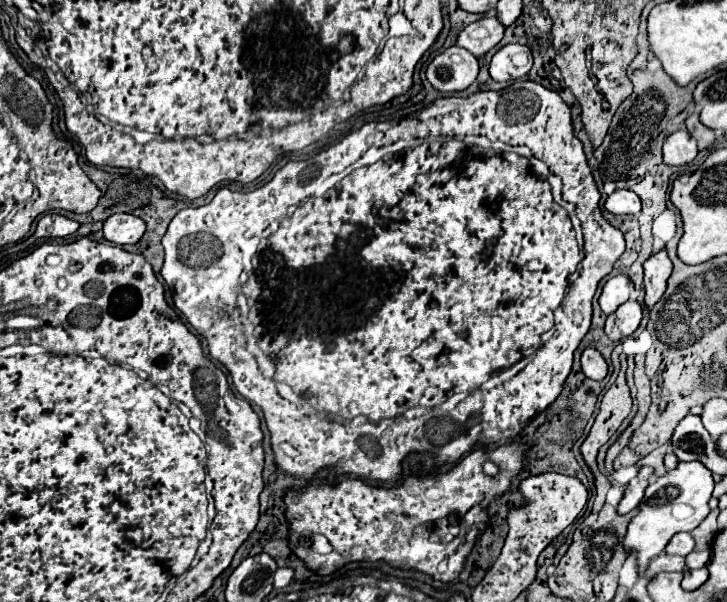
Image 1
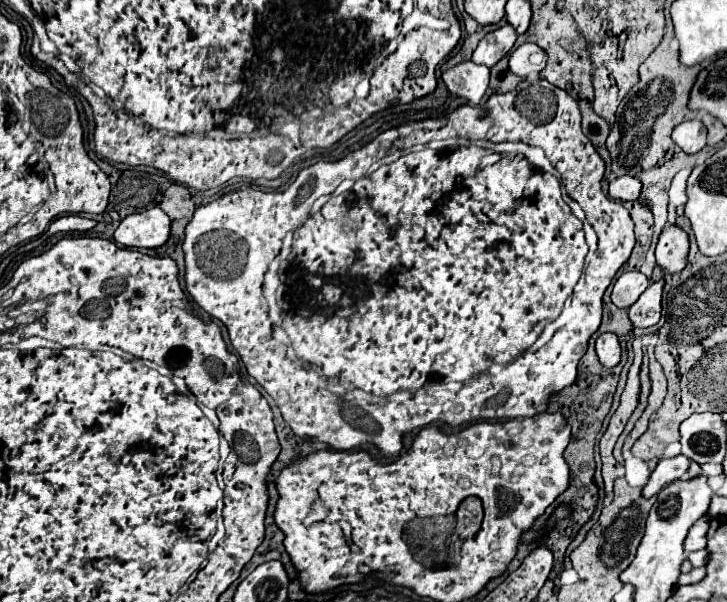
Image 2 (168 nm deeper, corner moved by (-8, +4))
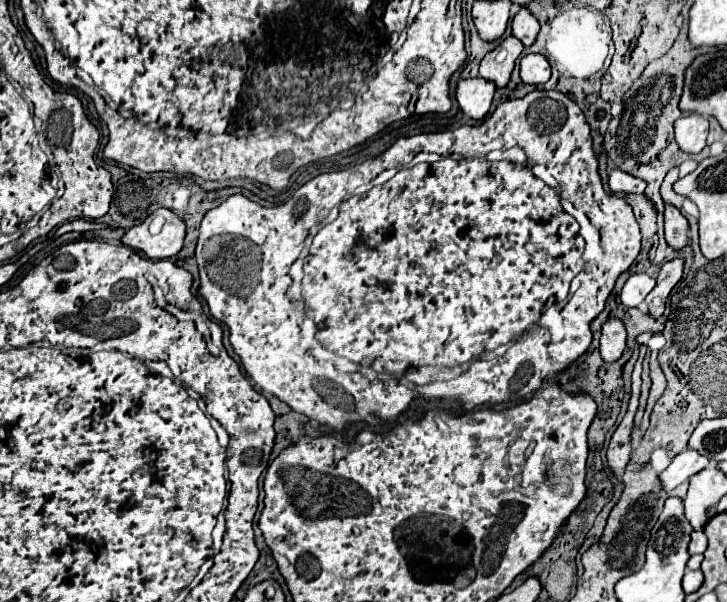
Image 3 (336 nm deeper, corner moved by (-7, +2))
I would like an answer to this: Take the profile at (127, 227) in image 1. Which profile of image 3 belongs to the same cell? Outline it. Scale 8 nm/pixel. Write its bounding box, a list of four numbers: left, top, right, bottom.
[123,208,185,260]

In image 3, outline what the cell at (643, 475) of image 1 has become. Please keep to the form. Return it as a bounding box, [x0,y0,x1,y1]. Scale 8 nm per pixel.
[659,450,709,490]

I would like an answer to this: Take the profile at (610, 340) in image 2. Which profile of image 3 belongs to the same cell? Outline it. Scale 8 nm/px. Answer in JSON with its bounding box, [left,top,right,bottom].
[601,318,627,362]

